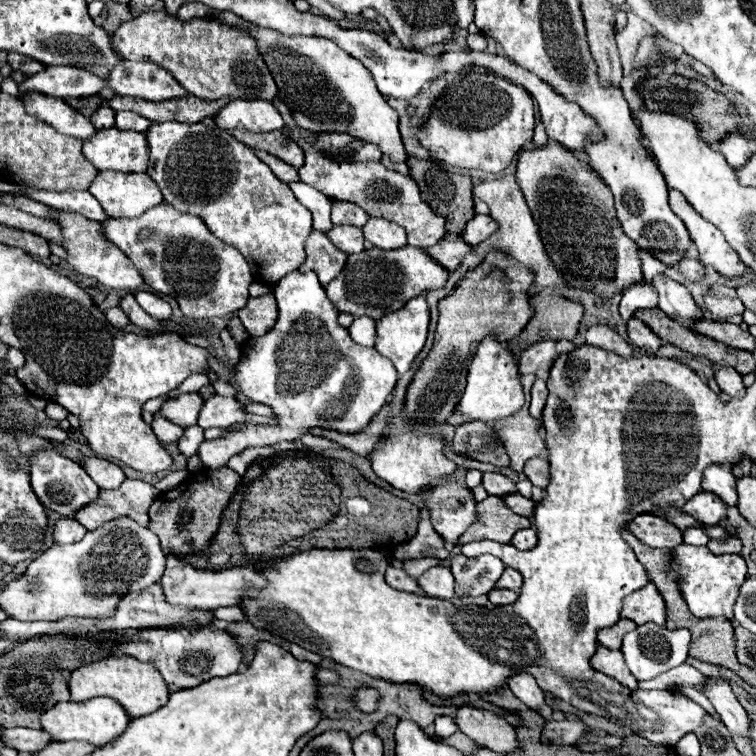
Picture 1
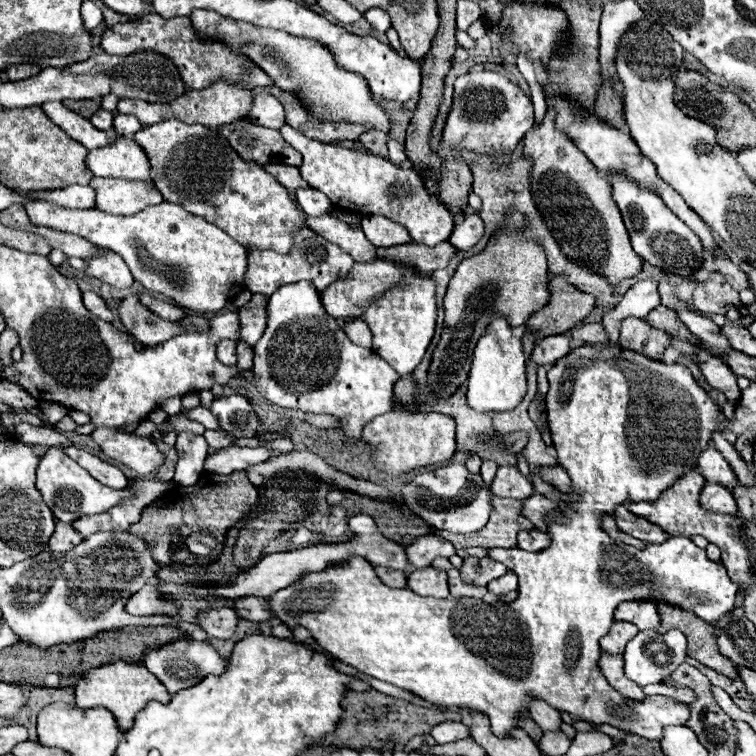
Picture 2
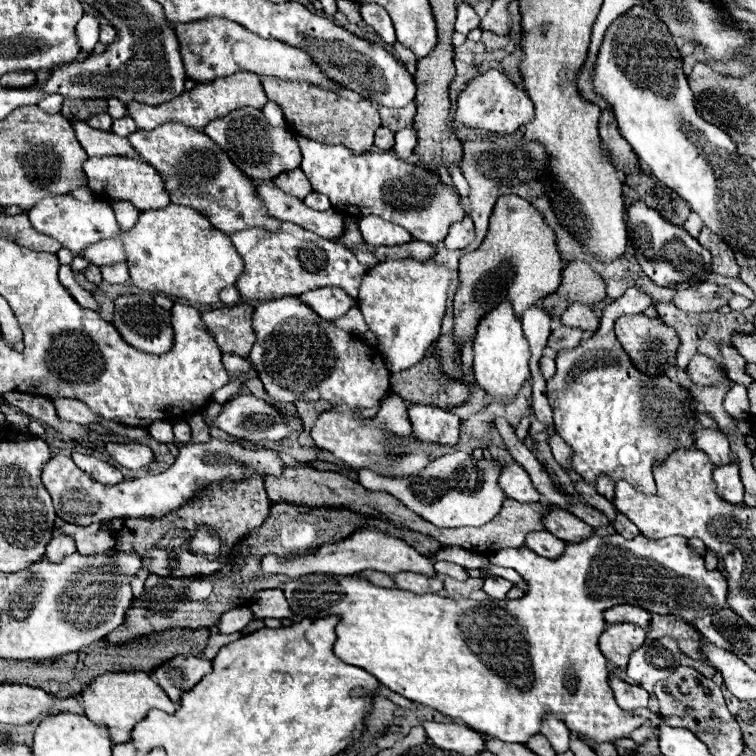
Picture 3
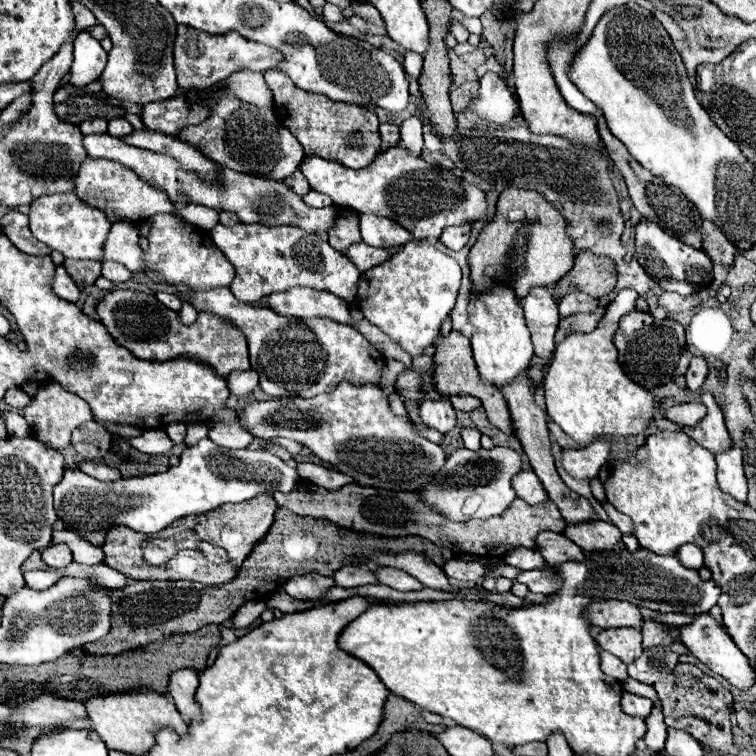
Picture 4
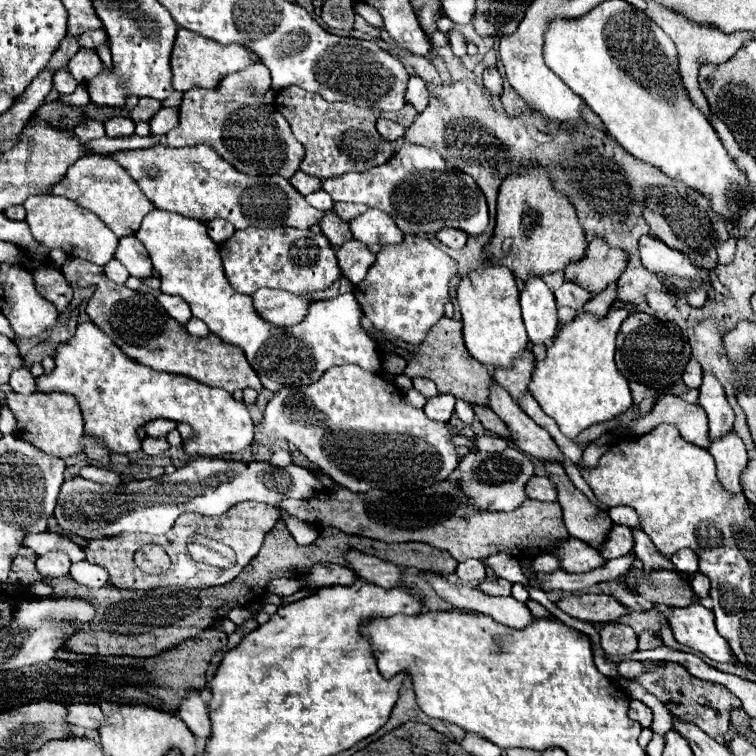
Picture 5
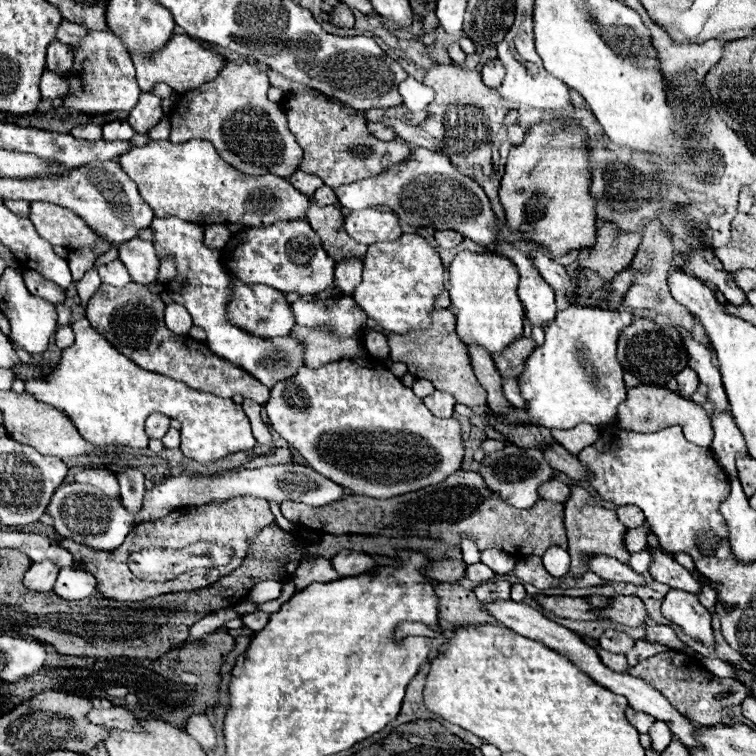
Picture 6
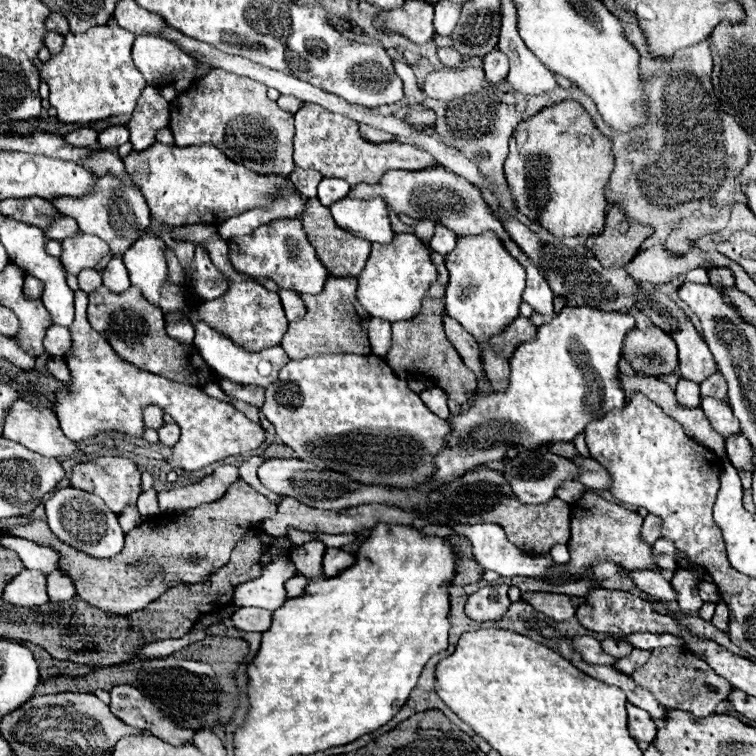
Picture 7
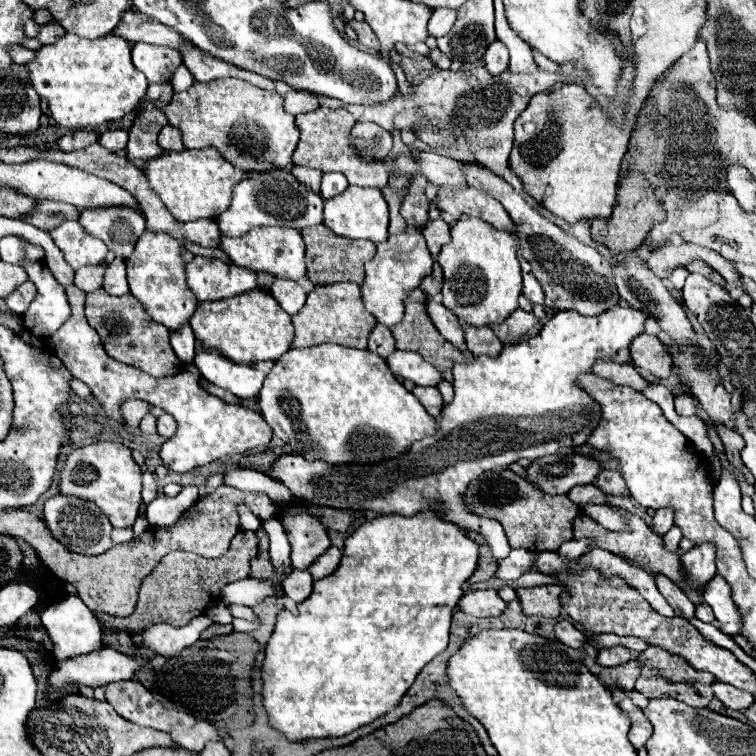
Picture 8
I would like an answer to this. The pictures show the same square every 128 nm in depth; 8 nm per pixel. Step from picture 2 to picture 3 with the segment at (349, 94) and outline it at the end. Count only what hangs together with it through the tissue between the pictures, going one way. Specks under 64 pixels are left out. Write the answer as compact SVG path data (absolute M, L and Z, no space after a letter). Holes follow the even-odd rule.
M206 18L206 20L198 20L196 24L176 24L174 30L180 42L180 54L182 54L186 78L196 84L202 84L202 82L208 84L214 78L222 78L238 70L250 70L262 76L280 76L284 80L286 78L304 80L308 84L342 90L340 84L328 80L320 72L320 68L316 68L316 64L304 50L292 48L280 40L276 42L276 40L264 40L260 36L252 36L246 28L240 28L240 24L232 24L230 20Z

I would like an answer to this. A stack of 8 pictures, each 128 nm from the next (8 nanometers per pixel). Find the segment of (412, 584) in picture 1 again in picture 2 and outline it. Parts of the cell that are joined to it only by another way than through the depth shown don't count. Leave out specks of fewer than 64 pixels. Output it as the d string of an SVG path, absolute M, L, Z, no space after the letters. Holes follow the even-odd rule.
M376 566L374 572L378 574L378 578L390 586L390 588L406 588L406 574L404 572L396 572L396 570L388 570L382 566Z

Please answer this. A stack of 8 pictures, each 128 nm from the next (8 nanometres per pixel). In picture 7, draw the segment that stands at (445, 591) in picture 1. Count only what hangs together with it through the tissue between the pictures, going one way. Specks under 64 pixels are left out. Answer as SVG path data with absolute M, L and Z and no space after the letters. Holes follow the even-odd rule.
M328 548L324 552L324 560L322 560L322 570L324 570L324 576L330 578L330 576L336 576L340 574L344 568L348 568L350 564L354 562L354 556L350 552L344 552L340 548Z

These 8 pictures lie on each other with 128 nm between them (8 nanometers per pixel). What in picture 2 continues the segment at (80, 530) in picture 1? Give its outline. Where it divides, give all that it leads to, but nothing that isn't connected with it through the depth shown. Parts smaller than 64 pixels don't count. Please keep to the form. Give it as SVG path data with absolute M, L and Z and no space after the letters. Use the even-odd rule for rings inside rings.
M56 522L56 532L52 534L48 548L50 548L50 552L68 552L74 546L78 546L80 542L82 542L82 536L70 524Z

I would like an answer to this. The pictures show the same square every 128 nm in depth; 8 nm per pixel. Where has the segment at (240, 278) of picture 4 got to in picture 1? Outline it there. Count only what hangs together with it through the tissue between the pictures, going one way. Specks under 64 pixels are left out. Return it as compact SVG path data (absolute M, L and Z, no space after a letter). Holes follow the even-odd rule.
M320 230L310 232L308 240L304 242L304 248L306 260L300 264L298 272L316 272L322 286L328 286L328 282L342 272L348 258Z

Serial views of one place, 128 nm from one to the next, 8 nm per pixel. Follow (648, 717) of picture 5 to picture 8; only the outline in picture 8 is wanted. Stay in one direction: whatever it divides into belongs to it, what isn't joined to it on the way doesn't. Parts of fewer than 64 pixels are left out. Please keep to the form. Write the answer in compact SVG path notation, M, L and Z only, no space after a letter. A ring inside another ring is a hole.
M622 698L622 700L618 702L618 706L620 706L620 710L632 720L628 738L630 738L630 742L634 744L634 748L646 746L648 738L652 736L652 724L648 722L648 718L642 714L642 710L640 710L638 706L632 704L630 698Z

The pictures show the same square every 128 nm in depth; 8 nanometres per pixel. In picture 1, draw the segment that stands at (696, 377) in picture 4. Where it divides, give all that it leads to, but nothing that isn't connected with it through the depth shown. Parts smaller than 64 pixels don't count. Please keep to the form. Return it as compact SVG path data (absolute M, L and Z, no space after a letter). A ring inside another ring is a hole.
M720 366L720 368L714 370L714 380L718 382L718 386L724 394L728 394L732 398L744 398L746 388L742 384L742 376L736 370Z

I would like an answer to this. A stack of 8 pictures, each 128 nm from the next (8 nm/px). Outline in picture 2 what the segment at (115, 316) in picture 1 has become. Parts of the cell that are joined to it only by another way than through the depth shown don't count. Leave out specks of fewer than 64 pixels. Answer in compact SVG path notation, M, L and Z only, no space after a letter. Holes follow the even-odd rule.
M82 292L82 300L84 300L84 306L92 312L92 314L96 314L98 318L102 318L102 320L106 320L106 322L112 322L112 312L110 312L110 308L104 304L104 300L96 294L96 292Z

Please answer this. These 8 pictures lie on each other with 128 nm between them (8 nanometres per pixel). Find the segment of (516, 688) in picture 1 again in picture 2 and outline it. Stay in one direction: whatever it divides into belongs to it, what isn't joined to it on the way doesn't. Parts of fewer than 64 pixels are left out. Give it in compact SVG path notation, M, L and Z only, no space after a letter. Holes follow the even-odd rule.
M532 700L530 716L542 728L542 732L562 732L560 712L556 712L552 706L544 704L542 700Z

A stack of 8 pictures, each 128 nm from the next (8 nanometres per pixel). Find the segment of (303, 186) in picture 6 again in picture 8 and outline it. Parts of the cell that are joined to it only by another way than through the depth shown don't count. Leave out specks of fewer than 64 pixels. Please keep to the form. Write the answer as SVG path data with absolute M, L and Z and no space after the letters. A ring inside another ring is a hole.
M294 166L294 168L292 168L292 174L294 174L302 184L308 184L308 188L312 188L314 192L320 192L320 180L322 180L322 172L320 172L320 170Z

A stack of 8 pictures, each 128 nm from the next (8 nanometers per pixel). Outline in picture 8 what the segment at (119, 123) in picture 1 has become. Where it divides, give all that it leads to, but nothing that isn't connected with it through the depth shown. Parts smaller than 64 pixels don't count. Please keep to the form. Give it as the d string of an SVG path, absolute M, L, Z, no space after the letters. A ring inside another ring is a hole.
M110 130L110 132L104 132L100 136L100 144L112 152L120 152L126 148L126 142L128 142L128 132L126 130Z

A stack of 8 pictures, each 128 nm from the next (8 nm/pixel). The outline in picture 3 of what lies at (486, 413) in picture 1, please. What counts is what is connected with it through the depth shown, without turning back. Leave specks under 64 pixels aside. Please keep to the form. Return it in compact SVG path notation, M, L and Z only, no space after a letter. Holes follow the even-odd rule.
M502 302L490 310L478 324L474 336L474 378L478 388L482 388L496 402L510 400L530 378L530 346L522 334L520 318L514 316L512 304Z

